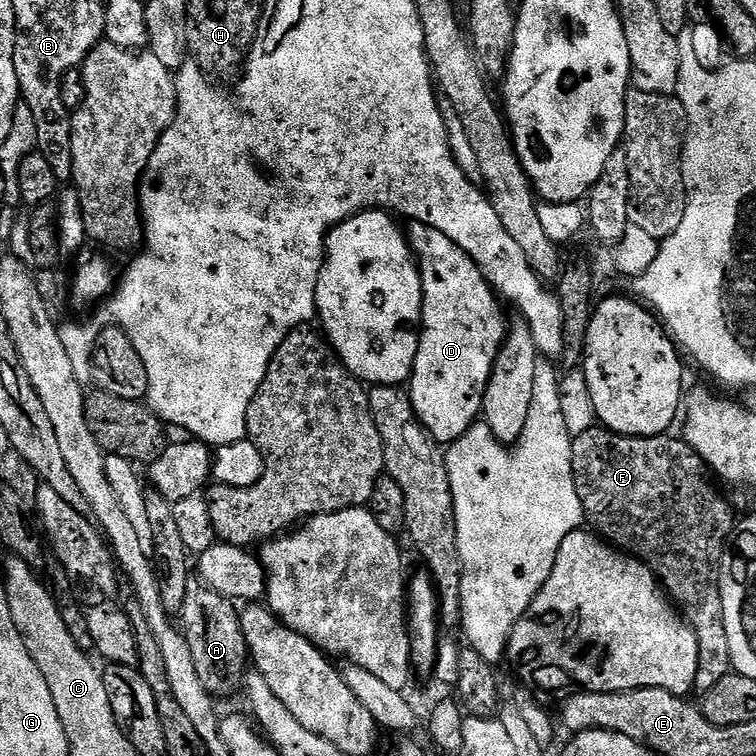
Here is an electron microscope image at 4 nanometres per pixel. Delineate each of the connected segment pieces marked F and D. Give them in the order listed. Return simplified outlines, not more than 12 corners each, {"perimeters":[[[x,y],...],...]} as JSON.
{"perimeters":[[[572,437],[587,523],[698,638],[697,693],[733,671],[728,500],[683,438]],[[413,220],[424,318],[410,395],[447,446],[481,419],[505,305]]]}

